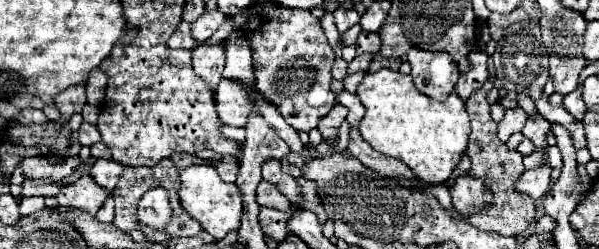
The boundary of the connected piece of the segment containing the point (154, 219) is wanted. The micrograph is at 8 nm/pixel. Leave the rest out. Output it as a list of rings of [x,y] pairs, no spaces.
[[[162,188],[148,190],[138,204],[138,220],[154,230],[164,230],[172,222],[172,206],[168,192]]]

